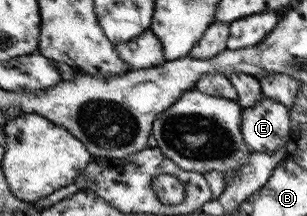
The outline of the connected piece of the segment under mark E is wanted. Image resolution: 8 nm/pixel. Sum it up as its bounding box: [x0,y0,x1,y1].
[240,97,289,152]

